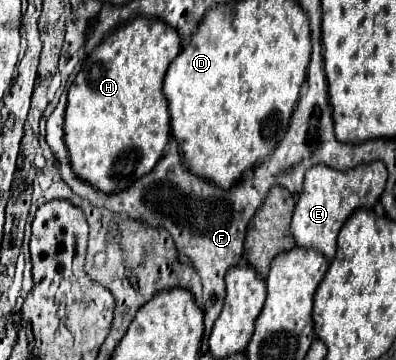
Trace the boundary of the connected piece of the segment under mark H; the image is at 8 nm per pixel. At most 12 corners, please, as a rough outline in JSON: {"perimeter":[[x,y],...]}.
{"perimeter":[[138,16],[68,90],[78,178],[112,194],[170,138],[162,80],[180,36]]}

